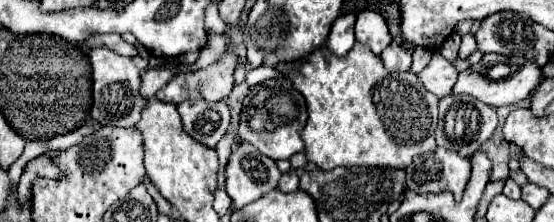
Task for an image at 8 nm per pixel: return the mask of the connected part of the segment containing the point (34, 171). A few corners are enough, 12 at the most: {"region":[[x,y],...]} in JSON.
{"region":[[49,156],[33,158],[23,170],[17,198],[29,198],[37,176],[59,176]]}

